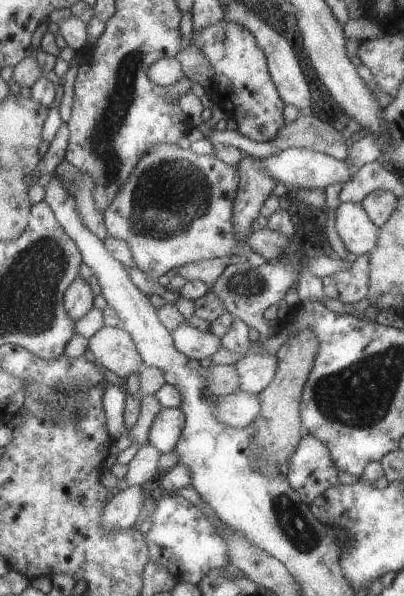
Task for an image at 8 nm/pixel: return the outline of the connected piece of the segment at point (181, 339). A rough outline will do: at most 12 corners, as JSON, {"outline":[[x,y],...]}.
{"outline":[[183,320],[170,335],[175,348],[196,361],[222,347],[220,337]]}

